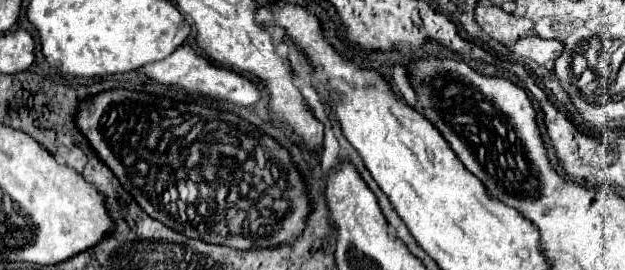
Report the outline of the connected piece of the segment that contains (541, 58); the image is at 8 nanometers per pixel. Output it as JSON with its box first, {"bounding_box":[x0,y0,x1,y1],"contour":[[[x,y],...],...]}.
{"bounding_box":[511,34,563,66],"contour":[[[533,34],[527,36],[527,38],[517,40],[511,48],[513,54],[531,58],[541,66],[545,66],[547,62],[553,62],[555,58],[559,58],[561,50],[563,50],[563,44],[559,40],[543,40],[543,38],[533,36]]]}

